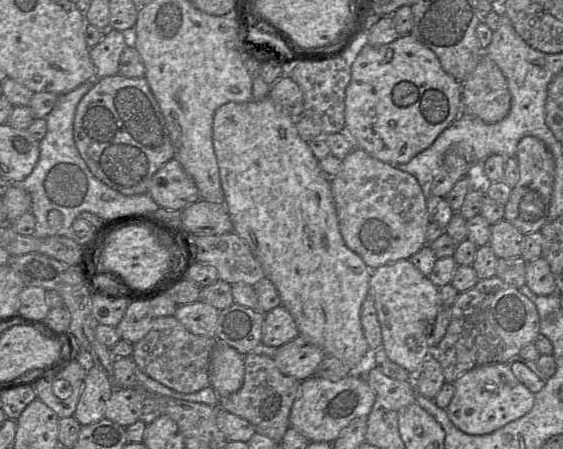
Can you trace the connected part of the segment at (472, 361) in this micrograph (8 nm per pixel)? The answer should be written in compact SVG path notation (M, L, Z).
M497 276L479 280L476 285L459 293L450 307L450 321L444 337L433 350L445 383L453 383L463 373L490 363L508 363L520 350L534 343L540 333L536 306L518 289Z

